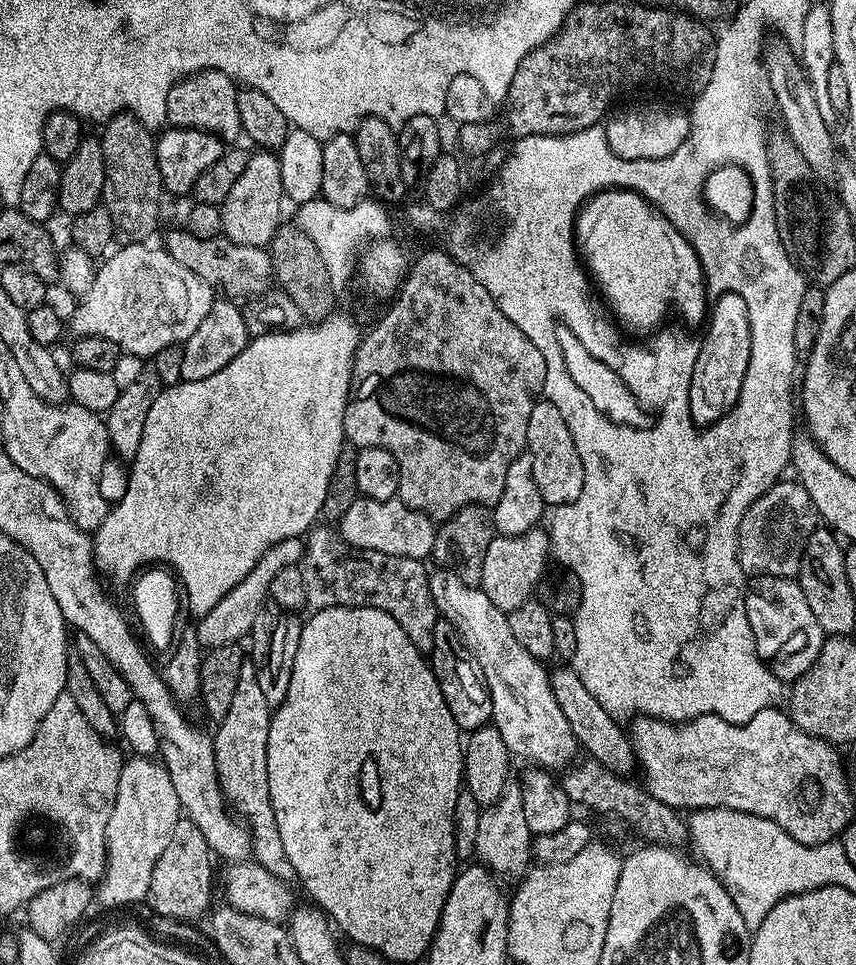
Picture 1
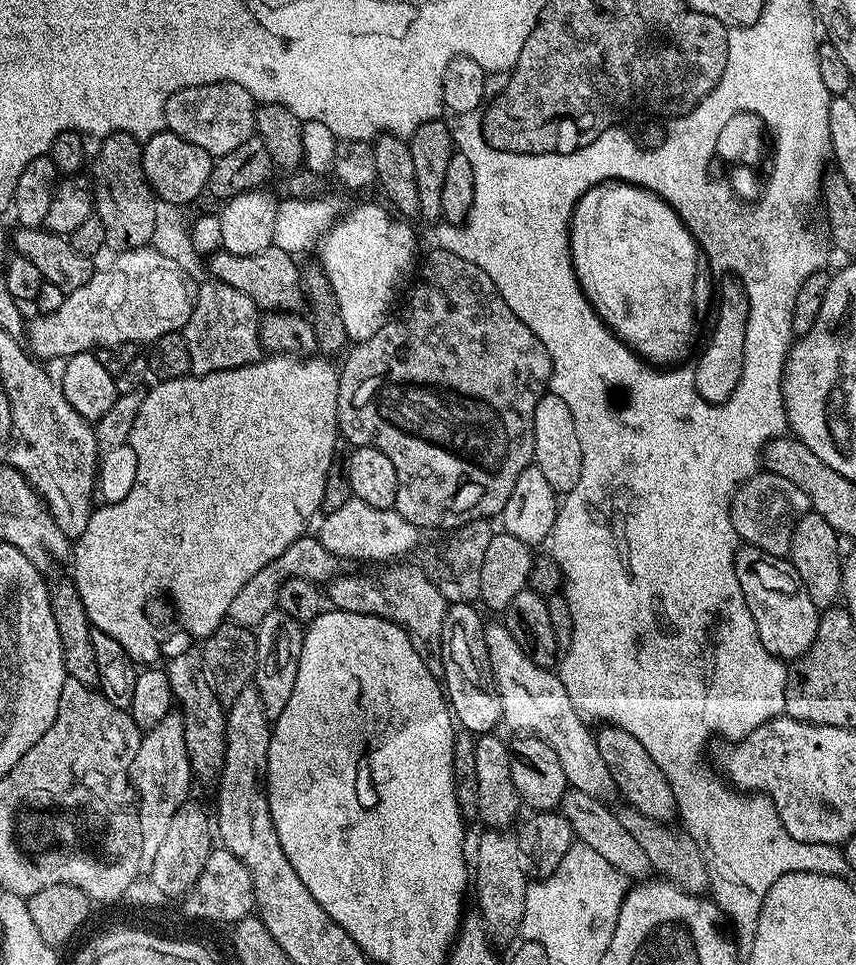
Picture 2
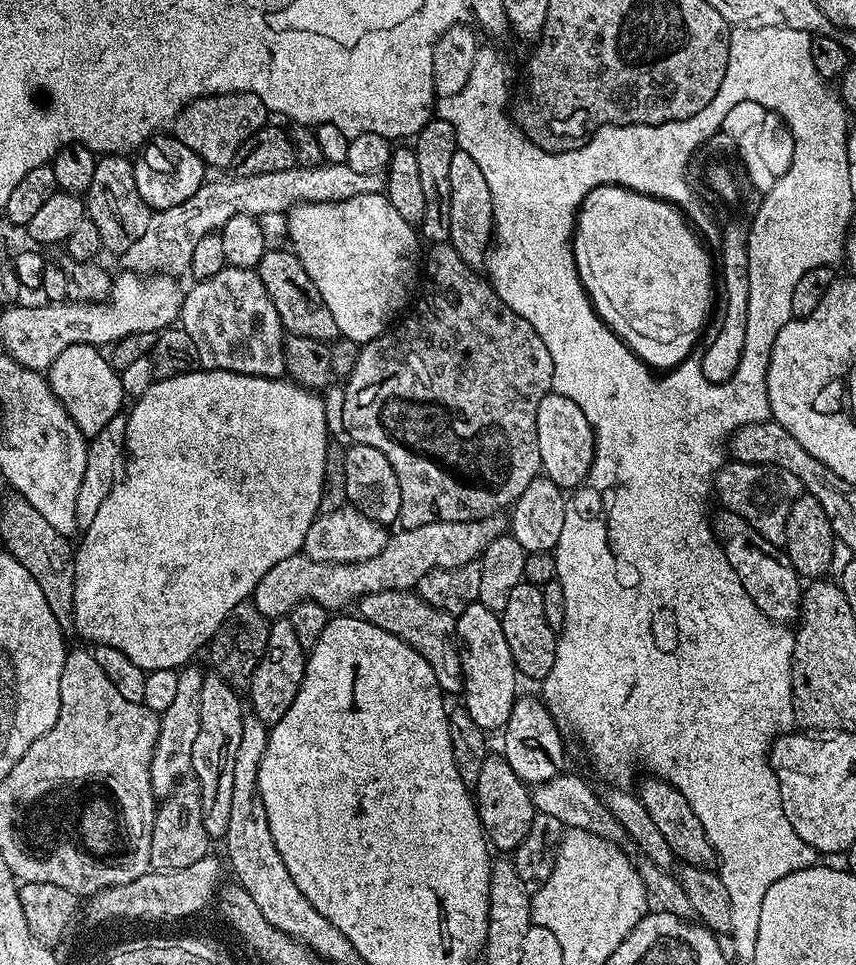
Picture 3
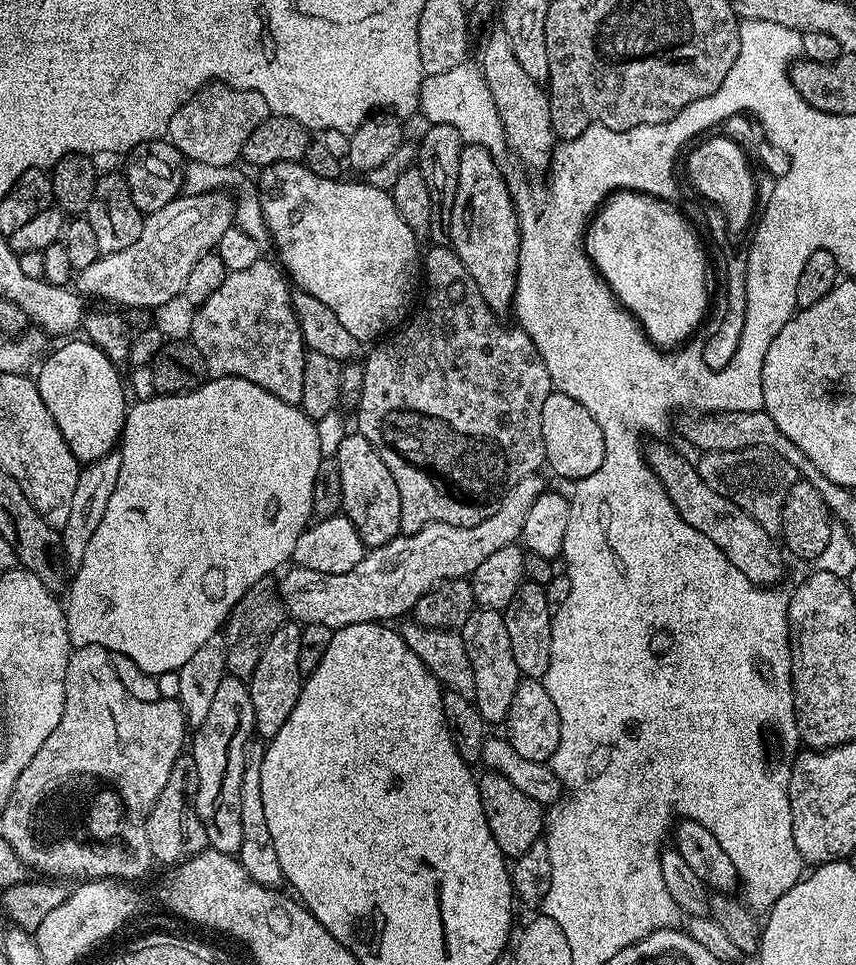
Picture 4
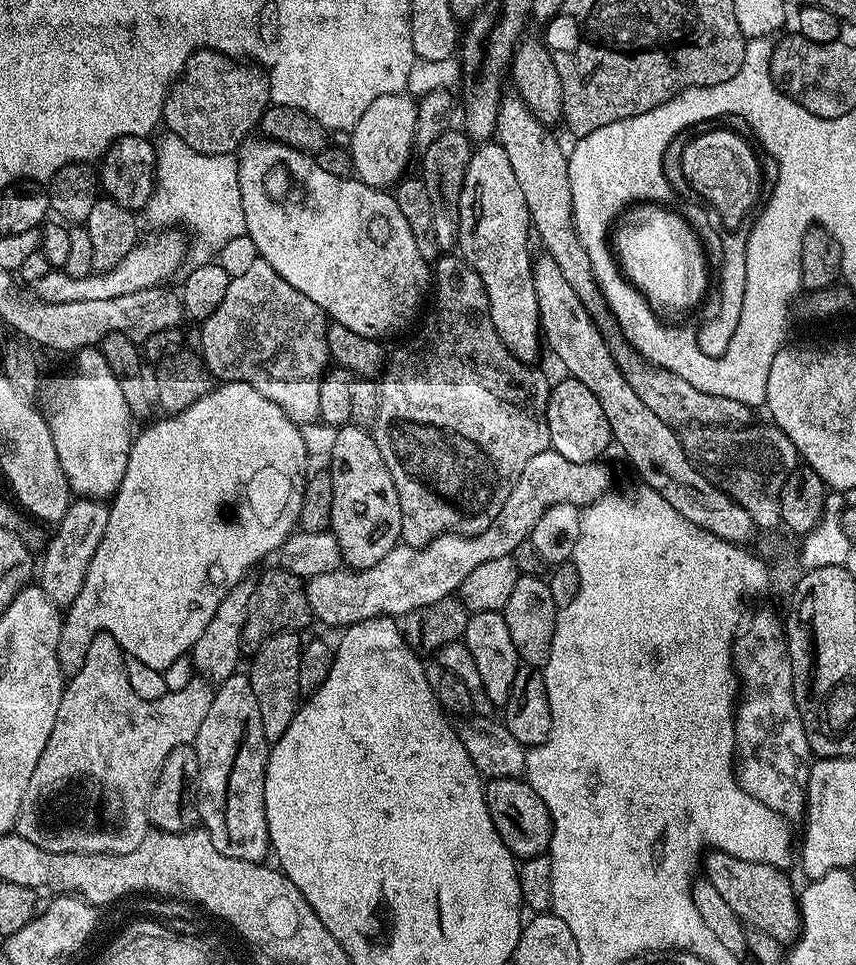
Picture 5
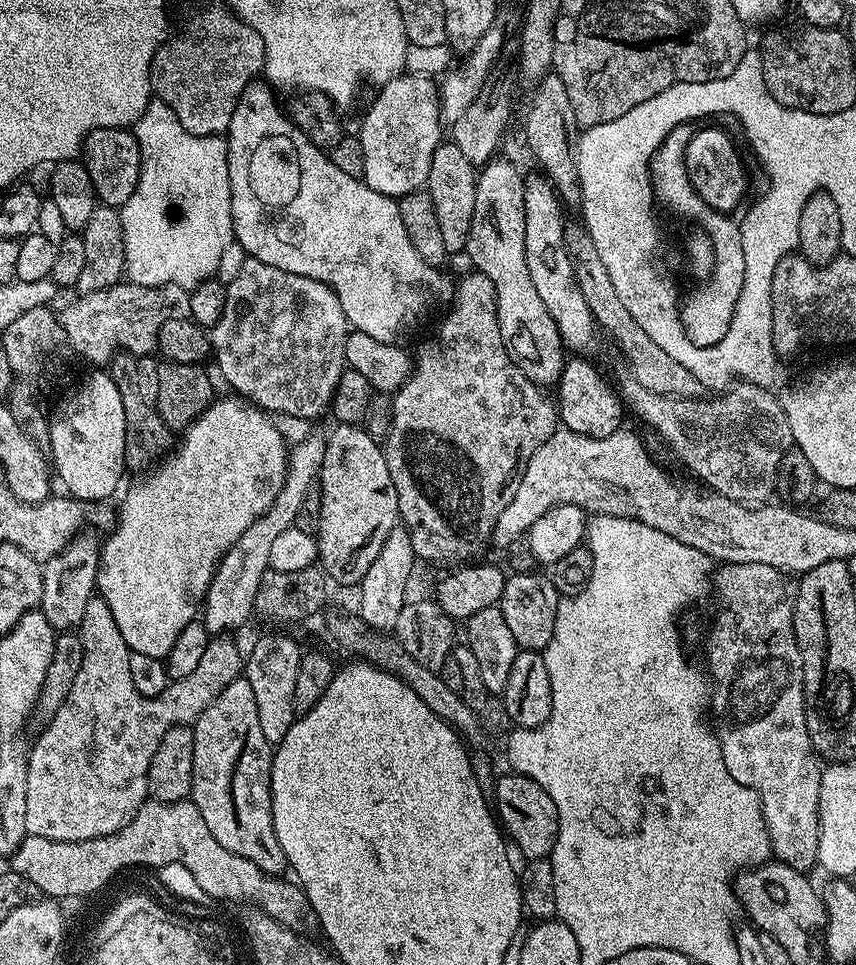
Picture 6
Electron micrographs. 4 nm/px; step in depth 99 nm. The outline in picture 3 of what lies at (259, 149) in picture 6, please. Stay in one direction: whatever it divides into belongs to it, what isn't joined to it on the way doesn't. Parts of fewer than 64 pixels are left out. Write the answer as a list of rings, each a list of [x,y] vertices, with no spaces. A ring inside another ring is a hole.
[[[358,194],[358,198],[346,198],[346,202],[295,204],[286,215],[291,251],[295,252],[302,266],[306,266],[310,282],[318,286],[326,310],[330,310],[334,322],[338,322],[340,336],[363,346],[389,331],[393,321],[409,307],[413,299],[412,287],[415,284],[417,287],[418,273],[422,268],[422,240],[414,225],[406,222],[406,218],[390,206],[384,194]]]

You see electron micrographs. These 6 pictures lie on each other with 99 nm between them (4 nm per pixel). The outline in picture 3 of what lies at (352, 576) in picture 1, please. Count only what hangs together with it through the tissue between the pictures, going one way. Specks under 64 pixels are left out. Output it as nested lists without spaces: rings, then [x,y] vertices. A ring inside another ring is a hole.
[[[395,588],[382,590],[378,594],[366,594],[358,601],[358,615],[365,624],[373,624],[388,632],[397,640],[404,640],[408,647],[418,650],[426,662],[430,662],[430,670],[434,670],[434,678],[438,678],[438,686],[446,694],[463,693],[464,671],[460,661],[460,650],[455,641],[456,616],[446,610],[438,610],[430,606],[415,591]]]

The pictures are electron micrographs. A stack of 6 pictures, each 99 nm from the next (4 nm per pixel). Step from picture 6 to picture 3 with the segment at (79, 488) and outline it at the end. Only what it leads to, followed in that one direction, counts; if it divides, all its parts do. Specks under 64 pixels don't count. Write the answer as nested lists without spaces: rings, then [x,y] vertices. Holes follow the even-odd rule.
[[[79,344],[62,350],[46,369],[46,379],[66,414],[74,418],[74,426],[78,426],[86,438],[96,436],[110,418],[121,415],[123,408],[120,407],[126,403],[120,373],[113,370],[107,355],[94,344]]]

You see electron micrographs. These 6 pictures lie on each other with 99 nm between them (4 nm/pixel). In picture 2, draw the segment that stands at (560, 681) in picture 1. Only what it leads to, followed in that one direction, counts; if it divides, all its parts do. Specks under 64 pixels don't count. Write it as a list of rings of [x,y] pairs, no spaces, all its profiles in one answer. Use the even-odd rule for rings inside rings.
[[[612,724],[597,727],[594,735],[598,754],[602,754],[603,760],[606,761],[606,767],[610,770],[610,778],[614,778],[616,783],[617,793],[621,797],[624,795],[623,803],[629,808],[636,808],[642,814],[646,814],[646,818],[654,818],[663,824],[675,821],[678,809],[674,790],[670,786],[666,774],[662,774],[658,762],[654,762],[654,758],[650,758],[646,746],[642,746],[642,742],[638,742],[638,738],[634,738],[634,734],[621,728],[615,728]]]

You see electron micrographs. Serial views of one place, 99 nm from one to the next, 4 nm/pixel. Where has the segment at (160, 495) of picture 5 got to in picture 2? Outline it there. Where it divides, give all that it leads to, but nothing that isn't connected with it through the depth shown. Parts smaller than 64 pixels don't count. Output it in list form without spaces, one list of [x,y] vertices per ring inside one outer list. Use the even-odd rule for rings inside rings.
[[[279,354],[261,358],[255,364],[247,364],[241,368],[231,368],[221,372],[208,372],[205,376],[189,374],[173,380],[161,380],[153,383],[149,392],[143,393],[141,408],[134,419],[130,430],[130,446],[134,450],[134,458],[138,458],[138,474],[134,478],[134,486],[126,498],[113,504],[97,507],[92,513],[86,530],[74,541],[72,572],[78,594],[82,598],[82,606],[86,606],[88,621],[93,628],[102,630],[126,650],[126,654],[137,666],[152,666],[160,656],[160,640],[156,637],[156,628],[148,617],[148,592],[168,592],[172,604],[176,607],[176,616],[180,624],[192,636],[207,638],[218,630],[221,624],[228,620],[230,602],[234,602],[238,590],[262,570],[290,542],[305,535],[308,519],[315,512],[321,511],[322,490],[326,490],[326,474],[330,470],[330,462],[336,453],[338,443],[338,368],[328,358],[301,358],[298,356],[282,356]]]

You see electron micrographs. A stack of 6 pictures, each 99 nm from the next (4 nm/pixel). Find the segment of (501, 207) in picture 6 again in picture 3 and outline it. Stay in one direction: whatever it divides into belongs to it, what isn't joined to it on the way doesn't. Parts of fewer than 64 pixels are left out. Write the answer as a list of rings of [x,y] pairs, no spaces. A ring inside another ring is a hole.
[[[459,150],[450,162],[450,243],[454,250],[458,250],[462,262],[466,262],[471,268],[477,270],[485,267],[488,253],[494,243],[490,186],[486,186],[486,178],[482,174],[482,170],[478,170],[474,158],[470,158],[470,154]]]

